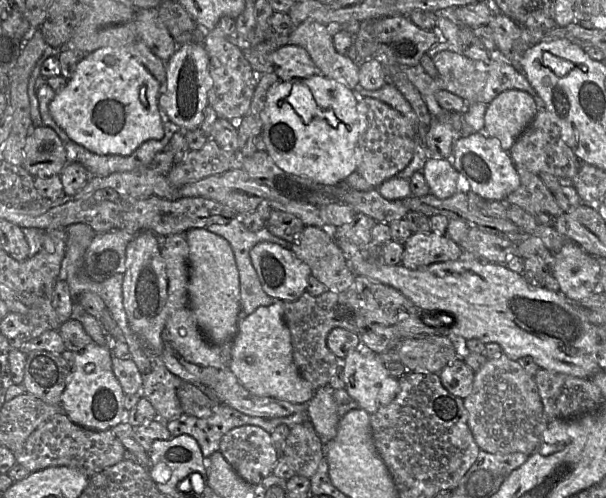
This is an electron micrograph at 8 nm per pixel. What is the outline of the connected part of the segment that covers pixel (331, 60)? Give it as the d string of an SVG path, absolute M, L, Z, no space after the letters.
M306 21L297 24L296 29L288 36L271 32L267 40L276 40L279 46L297 45L304 48L322 75L339 80L350 89L356 90L360 67L347 55L337 52L332 28L318 22Z

